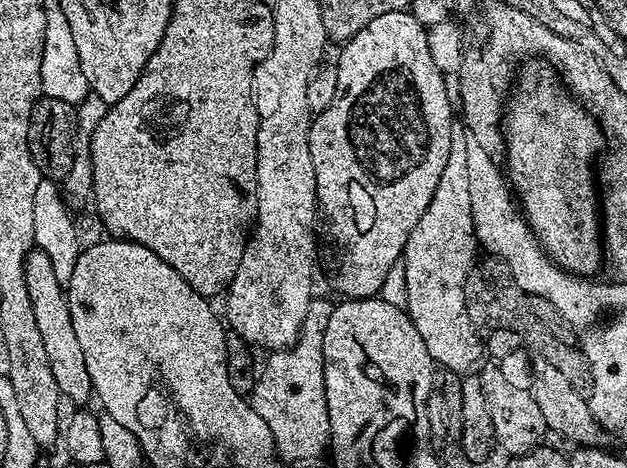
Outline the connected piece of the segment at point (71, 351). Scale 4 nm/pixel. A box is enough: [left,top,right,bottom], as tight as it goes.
[24,249,93,405]

